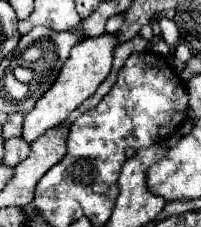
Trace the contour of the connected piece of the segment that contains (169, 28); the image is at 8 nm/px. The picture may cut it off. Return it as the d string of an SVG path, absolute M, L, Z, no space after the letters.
M158 18L158 26L160 26L160 32L162 32L162 38L166 40L170 48L174 48L178 38L180 38L176 24L172 20L168 20L168 18Z

